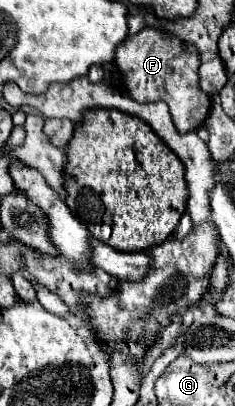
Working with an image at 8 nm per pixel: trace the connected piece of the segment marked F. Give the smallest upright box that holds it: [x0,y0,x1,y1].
[115,27,211,133]

